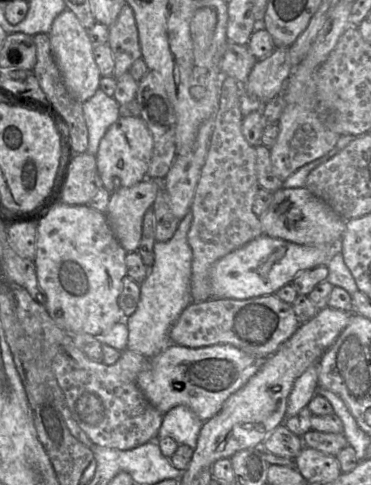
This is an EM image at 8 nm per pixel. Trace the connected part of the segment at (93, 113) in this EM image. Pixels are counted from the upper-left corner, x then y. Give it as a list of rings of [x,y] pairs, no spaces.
[[[100,88],[82,103],[83,115],[88,129],[87,152],[96,155],[99,144],[109,127],[119,118],[119,104]]]

